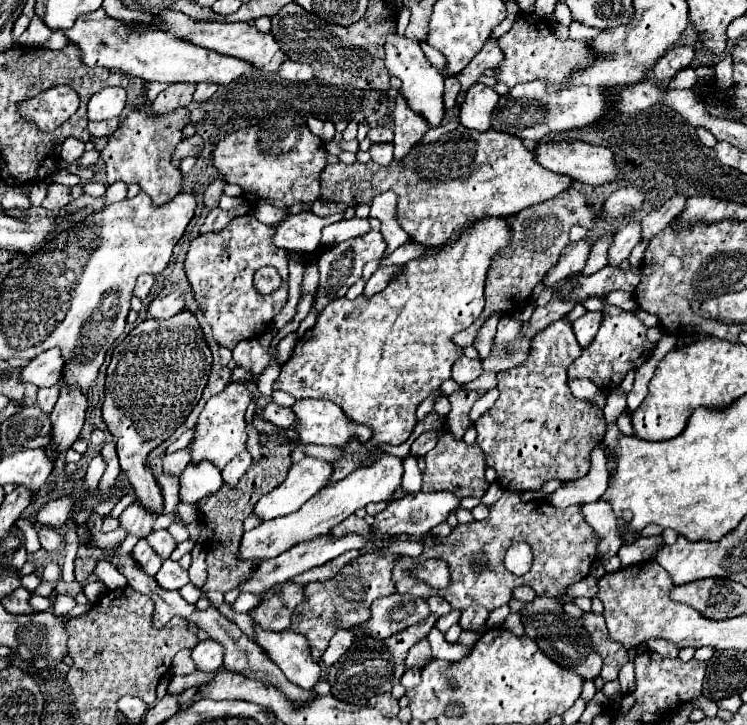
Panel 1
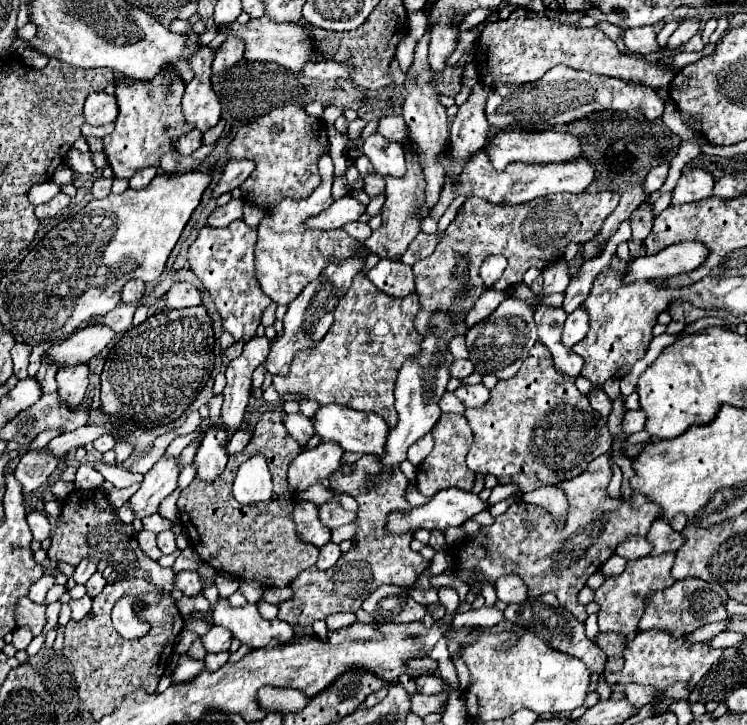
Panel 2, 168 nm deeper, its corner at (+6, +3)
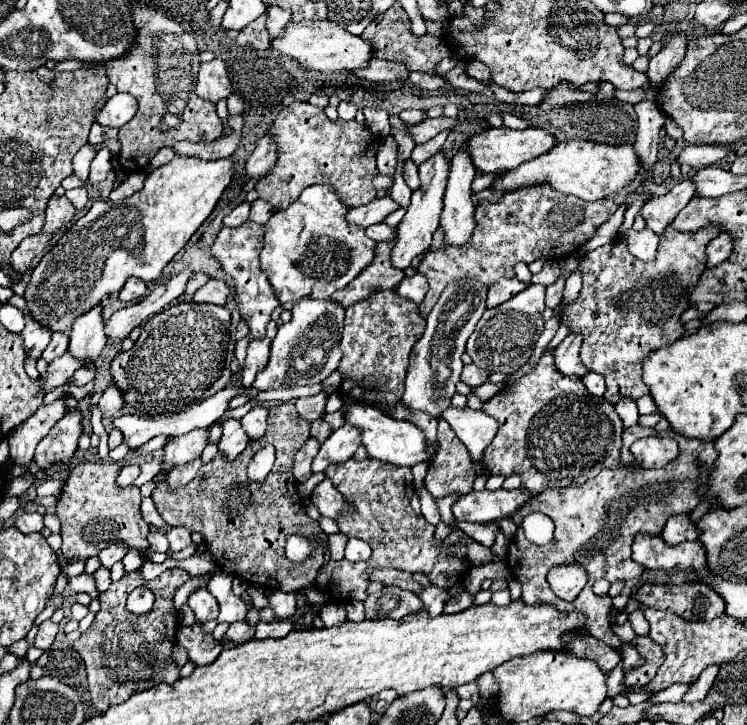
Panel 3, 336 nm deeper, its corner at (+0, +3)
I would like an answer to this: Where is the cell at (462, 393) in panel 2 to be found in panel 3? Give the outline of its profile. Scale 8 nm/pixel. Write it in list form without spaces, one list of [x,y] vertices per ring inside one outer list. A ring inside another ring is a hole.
[[[486,382],[486,384],[482,384],[482,388],[476,388],[474,390],[474,394],[480,398],[480,400],[490,400],[494,394],[498,394],[500,392],[500,384],[492,384],[492,382]]]

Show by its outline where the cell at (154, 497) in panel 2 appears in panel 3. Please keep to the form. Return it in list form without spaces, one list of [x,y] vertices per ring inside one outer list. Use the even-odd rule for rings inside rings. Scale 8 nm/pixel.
[[[192,430],[188,434],[172,438],[164,448],[164,464],[168,468],[186,464],[198,458],[208,444],[208,430]]]

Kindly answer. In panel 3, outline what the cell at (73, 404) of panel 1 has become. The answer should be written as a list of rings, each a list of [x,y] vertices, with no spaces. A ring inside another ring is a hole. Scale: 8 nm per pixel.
[[[96,304],[82,316],[78,316],[70,330],[70,352],[78,358],[98,358],[106,346],[102,304]]]

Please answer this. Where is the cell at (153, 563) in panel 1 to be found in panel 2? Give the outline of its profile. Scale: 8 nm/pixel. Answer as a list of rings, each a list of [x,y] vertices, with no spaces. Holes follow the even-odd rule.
[[[142,530],[142,532],[138,532],[138,544],[140,544],[140,550],[144,550],[144,554],[148,556],[148,558],[152,558],[152,560],[160,560],[160,556],[162,556],[162,552],[160,552],[160,548],[156,546],[156,534],[154,532],[148,532],[148,530]]]

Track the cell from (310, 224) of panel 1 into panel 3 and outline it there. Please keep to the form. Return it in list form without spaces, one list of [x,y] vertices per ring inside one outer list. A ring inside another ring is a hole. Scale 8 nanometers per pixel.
[[[386,196],[386,198],[376,198],[376,200],[372,200],[370,204],[352,208],[346,218],[348,218],[350,222],[362,226],[362,228],[368,228],[368,226],[372,226],[372,224],[384,222],[384,218],[386,218],[388,214],[392,214],[394,210],[398,210],[398,208],[400,208],[400,206],[398,206],[390,196]]]

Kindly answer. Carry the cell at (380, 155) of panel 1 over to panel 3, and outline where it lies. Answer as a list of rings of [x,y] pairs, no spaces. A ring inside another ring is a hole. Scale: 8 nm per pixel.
[[[412,160],[406,162],[406,166],[404,166],[404,180],[406,180],[406,184],[410,186],[410,190],[418,190],[418,188],[420,188],[418,168],[416,168],[416,164],[414,164]]]

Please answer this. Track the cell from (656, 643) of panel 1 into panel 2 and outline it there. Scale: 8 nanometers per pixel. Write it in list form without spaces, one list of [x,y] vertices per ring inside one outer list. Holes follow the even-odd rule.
[[[684,578],[674,582],[670,588],[654,592],[646,604],[646,612],[638,624],[638,632],[646,632],[652,628],[658,628],[662,632],[668,632],[672,638],[680,638],[686,632],[692,632],[704,624],[720,622],[728,618],[726,602],[728,602],[726,590],[716,582],[704,582],[700,578]]]

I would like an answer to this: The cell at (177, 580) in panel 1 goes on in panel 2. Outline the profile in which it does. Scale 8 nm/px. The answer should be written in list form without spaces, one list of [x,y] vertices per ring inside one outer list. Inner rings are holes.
[[[182,570],[182,572],[176,572],[174,576],[174,584],[186,594],[186,596],[192,596],[196,592],[200,592],[200,580],[198,580],[198,574],[192,572],[192,570]]]

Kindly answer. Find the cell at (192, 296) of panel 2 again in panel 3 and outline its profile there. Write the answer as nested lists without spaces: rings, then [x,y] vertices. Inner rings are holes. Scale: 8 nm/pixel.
[[[210,280],[206,286],[202,286],[196,294],[194,300],[196,302],[208,302],[208,304],[218,304],[224,306],[228,296],[230,296],[230,288],[222,282],[222,280]]]

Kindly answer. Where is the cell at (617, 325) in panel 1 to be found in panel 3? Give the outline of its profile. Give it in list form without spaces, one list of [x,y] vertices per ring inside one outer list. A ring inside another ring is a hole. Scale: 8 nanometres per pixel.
[[[708,224],[706,228],[700,228],[696,232],[676,232],[672,226],[666,226],[660,234],[656,260],[652,262],[642,262],[634,258],[628,252],[626,242],[620,242],[624,240],[620,236],[614,238],[614,242],[584,254],[584,260],[580,262],[582,290],[578,298],[572,304],[568,304],[562,312],[562,322],[570,324],[570,332],[582,334],[584,342],[580,358],[590,372],[602,374],[606,378],[604,400],[608,400],[610,404],[616,404],[620,398],[638,400],[640,396],[648,394],[648,388],[642,382],[642,360],[646,358],[646,354],[650,354],[650,350],[668,346],[684,336],[684,324],[680,318],[684,310],[690,308],[690,292],[694,290],[698,278],[706,270],[706,246],[718,234],[718,224]]]

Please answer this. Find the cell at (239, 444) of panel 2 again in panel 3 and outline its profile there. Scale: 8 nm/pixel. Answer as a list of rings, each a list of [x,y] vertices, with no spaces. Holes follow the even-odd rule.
[[[254,406],[254,408],[242,418],[242,426],[246,428],[250,440],[262,438],[262,432],[266,432],[266,418],[268,418],[268,410],[262,408],[262,406]]]

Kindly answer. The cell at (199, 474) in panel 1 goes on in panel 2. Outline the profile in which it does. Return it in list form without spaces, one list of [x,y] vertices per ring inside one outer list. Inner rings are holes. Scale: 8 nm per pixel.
[[[220,426],[212,428],[212,432],[208,432],[208,436],[200,442],[200,448],[192,460],[198,480],[212,484],[220,476],[220,472],[228,462],[224,446],[226,446],[226,432]]]

